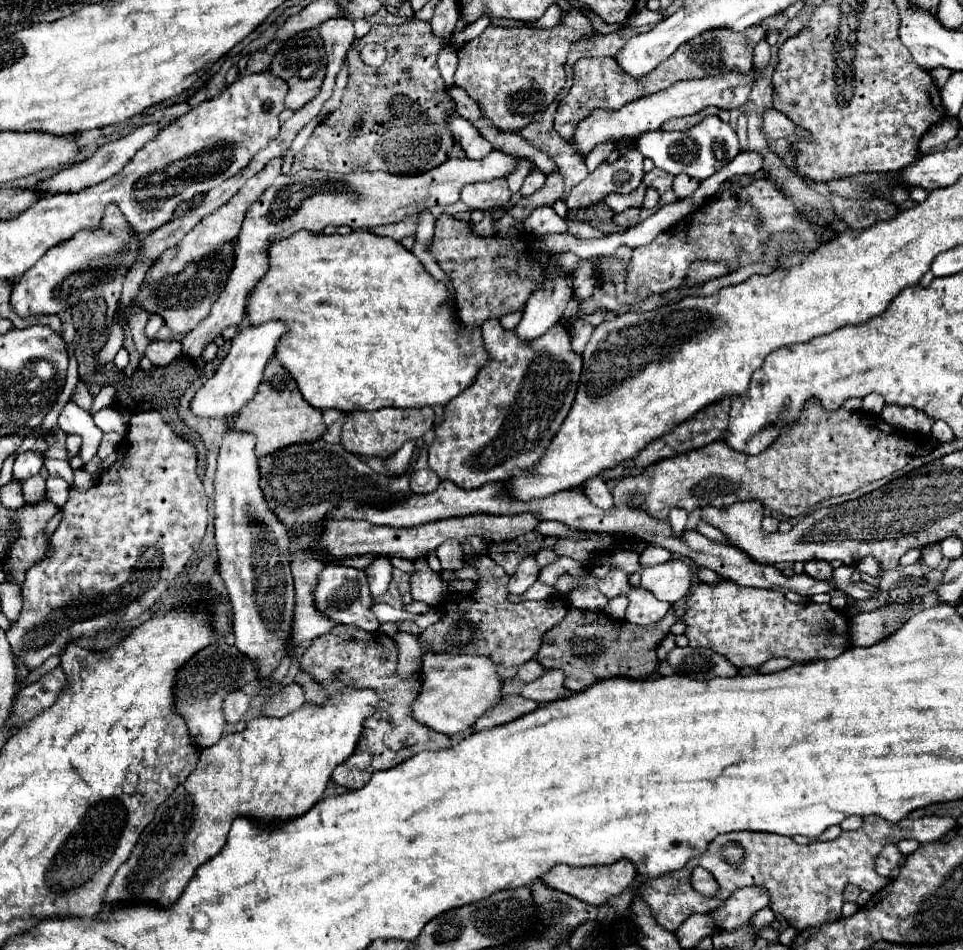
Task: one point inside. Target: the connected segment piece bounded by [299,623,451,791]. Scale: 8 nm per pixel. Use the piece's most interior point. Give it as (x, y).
(367, 660)

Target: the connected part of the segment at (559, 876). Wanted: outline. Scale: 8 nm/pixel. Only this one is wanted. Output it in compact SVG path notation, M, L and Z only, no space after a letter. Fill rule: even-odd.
M619 861L613 865L603 865L603 867L567 867L567 865L555 865L551 871L547 871L547 875L541 877L541 883L563 891L567 895L573 895L585 903L593 903L593 905L603 905L607 903L611 897L617 897L625 891L625 887L629 887L635 881L635 867L631 865L631 861Z

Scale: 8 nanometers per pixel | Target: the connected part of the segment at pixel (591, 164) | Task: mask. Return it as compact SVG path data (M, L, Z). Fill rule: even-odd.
M603 143L596 146L591 152L589 152L585 157L585 164L588 171L592 173L600 164L605 162L613 149L613 143Z

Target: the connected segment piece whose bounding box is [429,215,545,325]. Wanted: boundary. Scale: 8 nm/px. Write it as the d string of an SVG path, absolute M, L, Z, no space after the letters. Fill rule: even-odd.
M441 215L437 219L429 253L451 279L459 305L459 317L467 325L481 325L489 317L503 317L507 313L521 311L531 291L541 285L545 273L545 267L531 261L531 255L527 253L527 239L517 243L515 255L515 239L475 237L465 221L451 215Z

